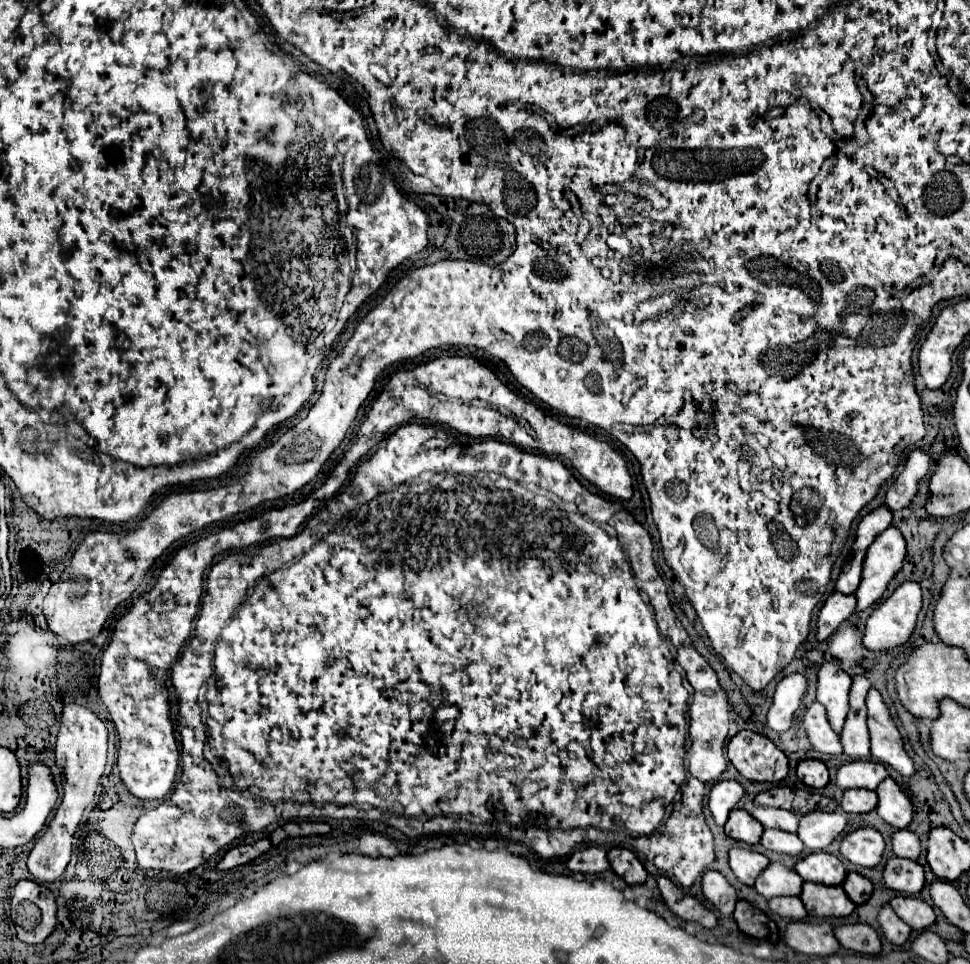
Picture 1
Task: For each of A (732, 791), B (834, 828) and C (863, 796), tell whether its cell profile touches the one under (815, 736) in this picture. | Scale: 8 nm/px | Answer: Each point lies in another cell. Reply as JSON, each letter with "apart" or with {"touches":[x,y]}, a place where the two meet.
{"A":"apart","B":"apart","C":"apart"}

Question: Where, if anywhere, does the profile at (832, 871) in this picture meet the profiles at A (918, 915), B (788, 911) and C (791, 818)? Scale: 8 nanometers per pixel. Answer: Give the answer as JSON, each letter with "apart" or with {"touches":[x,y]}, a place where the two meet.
{"A":"apart","B":"apart","C":"apart"}

